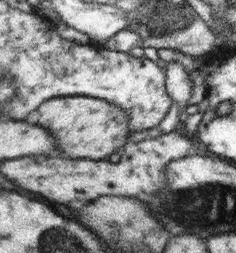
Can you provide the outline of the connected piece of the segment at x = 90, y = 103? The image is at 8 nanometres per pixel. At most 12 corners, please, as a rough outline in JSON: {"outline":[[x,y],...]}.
{"outline":[[57,97],[40,124],[70,158],[104,160],[126,142],[121,108]]}

